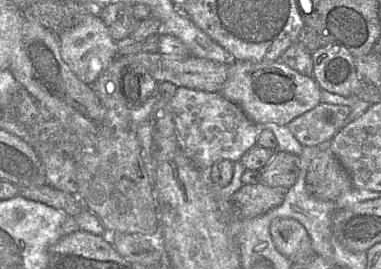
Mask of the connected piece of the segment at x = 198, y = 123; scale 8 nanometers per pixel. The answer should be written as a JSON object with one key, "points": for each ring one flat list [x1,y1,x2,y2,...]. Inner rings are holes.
{"points":[[177,87,174,96,167,102,167,109,180,139,180,148,207,177,210,177,210,168,216,161,239,162,245,152,257,144,261,127,221,92]]}

